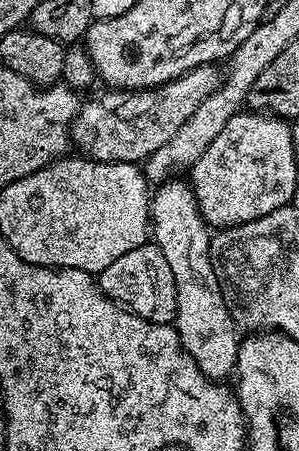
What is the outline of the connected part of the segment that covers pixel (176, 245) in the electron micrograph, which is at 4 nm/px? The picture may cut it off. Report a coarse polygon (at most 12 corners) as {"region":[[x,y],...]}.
{"region":[[186,179],[150,197],[153,243],[175,279],[173,327],[219,382],[236,371],[212,233]]}

